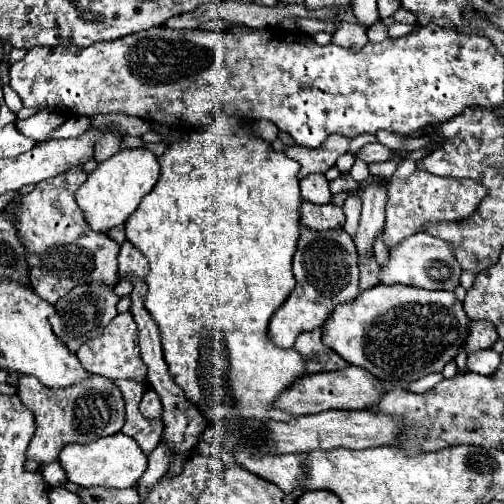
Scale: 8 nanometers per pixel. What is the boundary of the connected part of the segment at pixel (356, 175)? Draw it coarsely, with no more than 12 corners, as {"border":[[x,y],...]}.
{"border":[[356,160],[350,174],[356,182],[370,178],[368,164]]}

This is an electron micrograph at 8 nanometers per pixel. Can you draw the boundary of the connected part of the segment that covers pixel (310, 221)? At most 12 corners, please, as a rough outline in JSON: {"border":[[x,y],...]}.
{"border":[[300,204],[300,224],[342,228],[344,212],[334,204]]}

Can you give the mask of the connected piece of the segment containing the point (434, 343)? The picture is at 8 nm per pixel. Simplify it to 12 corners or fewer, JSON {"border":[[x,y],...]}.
{"border":[[362,290],[324,342],[380,380],[412,382],[470,334],[448,290]]}

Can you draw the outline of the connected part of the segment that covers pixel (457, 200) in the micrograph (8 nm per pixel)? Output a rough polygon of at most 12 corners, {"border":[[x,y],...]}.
{"border":[[416,170],[390,180],[384,244],[460,222],[486,196],[474,180]]}

